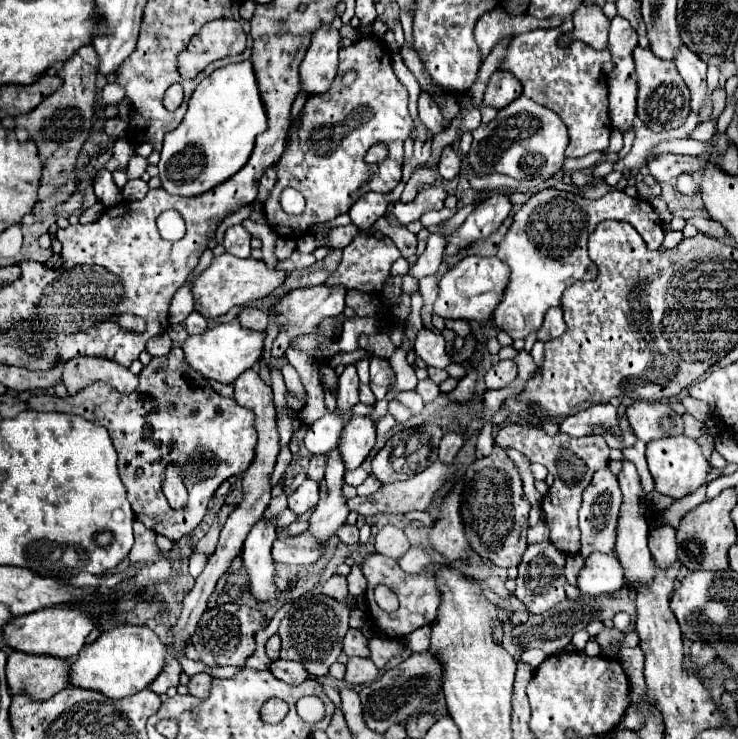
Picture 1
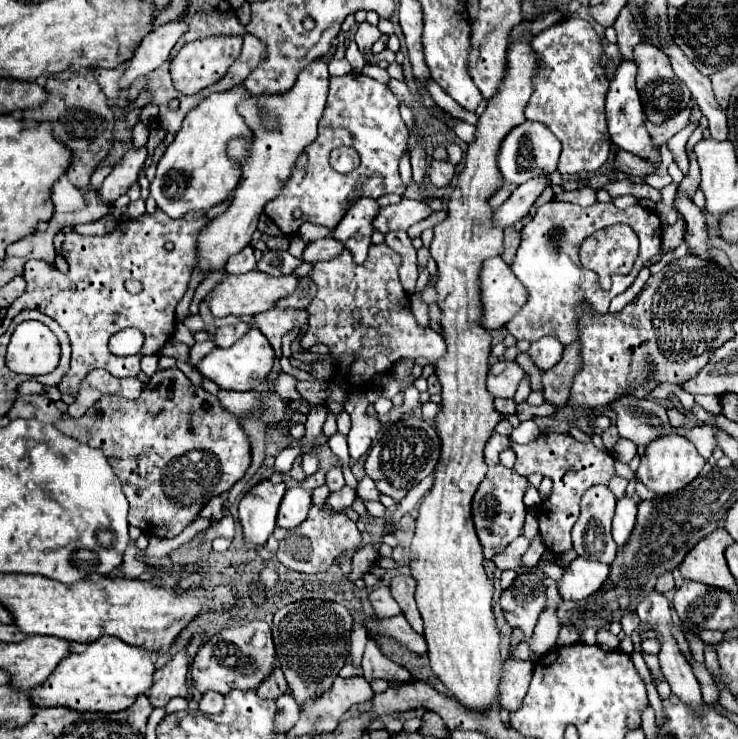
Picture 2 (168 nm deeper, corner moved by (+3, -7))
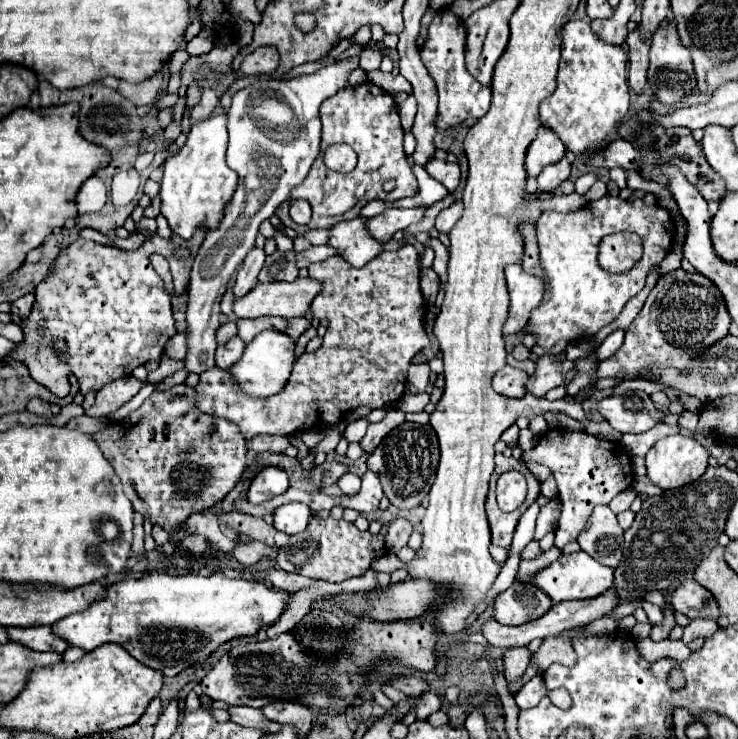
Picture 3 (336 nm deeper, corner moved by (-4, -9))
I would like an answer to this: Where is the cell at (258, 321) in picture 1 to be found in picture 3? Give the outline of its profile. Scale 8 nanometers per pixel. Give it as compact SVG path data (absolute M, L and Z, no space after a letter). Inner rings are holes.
M238 335L232 337L224 345L218 345L218 349L216 349L216 365L220 369L228 369L230 365L234 365L242 357L244 347L246 347L246 343L242 339L238 339Z

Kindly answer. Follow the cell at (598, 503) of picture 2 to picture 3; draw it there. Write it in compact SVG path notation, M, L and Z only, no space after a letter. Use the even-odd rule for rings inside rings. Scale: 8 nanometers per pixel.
M596 505L584 533L578 535L578 545L598 563L616 567L622 557L622 527L608 505Z

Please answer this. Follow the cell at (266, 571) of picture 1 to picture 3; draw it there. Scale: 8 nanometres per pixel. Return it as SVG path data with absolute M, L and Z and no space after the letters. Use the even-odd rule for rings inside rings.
M268 467L268 469L262 469L250 489L248 489L248 501L254 503L254 505L262 505L270 499L274 499L276 495L282 495L288 491L288 475L286 471L282 469L276 469L276 467Z

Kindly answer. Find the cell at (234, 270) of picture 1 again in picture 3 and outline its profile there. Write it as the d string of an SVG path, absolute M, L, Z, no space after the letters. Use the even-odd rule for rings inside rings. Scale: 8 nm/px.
M310 277L288 281L258 283L250 293L234 301L234 315L238 319L252 319L264 315L278 315L284 319L302 317L308 313L312 299L322 285Z

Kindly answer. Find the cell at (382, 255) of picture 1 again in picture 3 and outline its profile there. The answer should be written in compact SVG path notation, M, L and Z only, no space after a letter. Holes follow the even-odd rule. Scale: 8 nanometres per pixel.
M404 245L398 251L382 251L376 259L372 259L362 269L352 267L340 255L334 255L322 263L314 263L308 267L310 277L322 283L322 291L312 301L312 315L322 315L328 319L326 335L314 353L304 353L296 359L294 373L286 387L270 397L248 397L238 389L228 371L220 371L220 367L212 367L200 375L198 391L198 409L210 415L220 415L236 423L246 439L256 435L290 435L294 431L322 429L332 425L344 417L346 411L352 411L360 405L388 407L398 401L404 393L406 385L406 369L416 353L430 347L432 341L424 331L424 313L426 303L422 299L422 291L418 285L418 253L412 245Z

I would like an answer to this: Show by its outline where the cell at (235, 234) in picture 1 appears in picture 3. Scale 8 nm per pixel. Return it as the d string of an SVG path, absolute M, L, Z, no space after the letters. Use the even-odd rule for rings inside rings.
M252 249L248 253L248 257L244 259L242 267L238 269L236 273L236 283L232 287L234 291L234 297L242 297L246 295L256 283L258 283L258 273L262 269L262 263L264 263L264 251L262 249Z

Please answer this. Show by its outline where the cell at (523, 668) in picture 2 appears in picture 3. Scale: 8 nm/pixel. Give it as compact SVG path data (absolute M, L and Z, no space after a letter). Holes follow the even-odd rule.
M512 647L504 653L504 675L506 675L508 685L516 683L524 675L528 661L530 661L530 655L532 653L524 647Z

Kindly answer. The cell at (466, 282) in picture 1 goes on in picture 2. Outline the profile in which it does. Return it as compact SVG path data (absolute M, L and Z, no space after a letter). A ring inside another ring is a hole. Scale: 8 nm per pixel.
M501 257L487 259L481 271L485 329L501 329L527 301L527 289Z

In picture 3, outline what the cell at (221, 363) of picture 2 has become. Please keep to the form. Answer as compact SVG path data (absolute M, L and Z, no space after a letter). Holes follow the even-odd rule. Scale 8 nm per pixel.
M270 329L270 331L262 331L260 335L256 335L256 339L252 339L252 343L246 345L242 359L234 363L228 369L228 373L234 377L240 391L244 391L246 395L270 397L286 385L292 365L294 365L294 341L286 333Z

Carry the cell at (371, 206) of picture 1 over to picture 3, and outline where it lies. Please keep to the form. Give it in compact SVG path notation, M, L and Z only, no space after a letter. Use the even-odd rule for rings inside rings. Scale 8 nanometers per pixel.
M366 217L332 225L328 245L332 245L352 267L364 267L384 251L384 243L376 241L366 229Z

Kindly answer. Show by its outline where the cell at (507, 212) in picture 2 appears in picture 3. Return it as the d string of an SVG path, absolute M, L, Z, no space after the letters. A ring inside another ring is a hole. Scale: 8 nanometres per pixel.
M566 157L556 163L556 165L550 165L546 167L536 179L538 179L538 191L540 193L550 193L554 191L562 181L566 181L570 175L570 163L566 161Z

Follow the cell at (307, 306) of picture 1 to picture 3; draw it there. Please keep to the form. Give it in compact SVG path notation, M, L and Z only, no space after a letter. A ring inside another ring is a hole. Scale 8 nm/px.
M258 317L258 319L238 319L238 335L244 343L250 343L260 331L276 329L286 333L286 319L282 317Z

